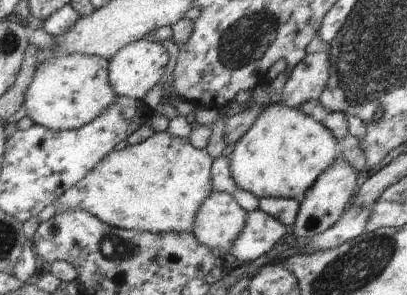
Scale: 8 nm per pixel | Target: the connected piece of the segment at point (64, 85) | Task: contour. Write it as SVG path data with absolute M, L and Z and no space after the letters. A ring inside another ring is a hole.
M57 54L37 66L24 103L34 125L50 130L77 130L99 118L118 95L110 84L110 60L87 54Z

